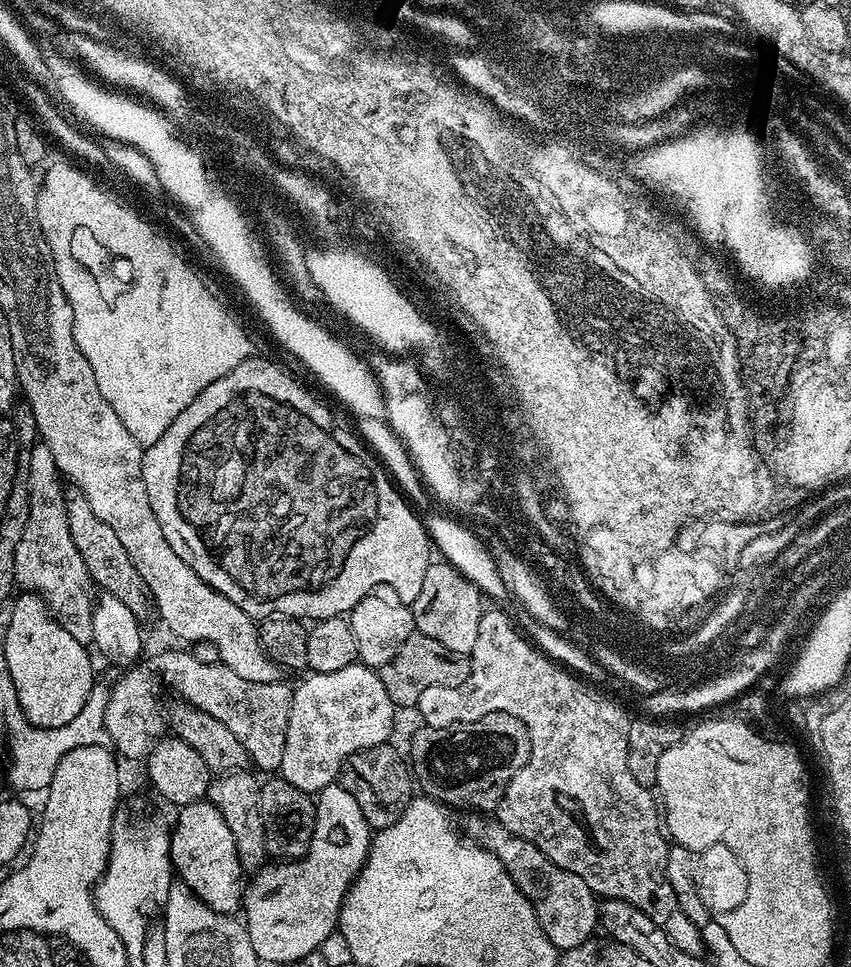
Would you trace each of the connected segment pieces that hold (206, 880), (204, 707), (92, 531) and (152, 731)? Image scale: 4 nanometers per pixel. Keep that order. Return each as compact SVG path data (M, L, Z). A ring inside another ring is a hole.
M208 799L195 800L179 809L176 824L171 829L172 851L170 861L175 875L206 906L215 912L236 914L242 908L242 869L238 862L238 850L234 846L234 834L226 826L226 818Z
M188 650L162 653L156 660L156 672L180 695L177 697L181 701L230 726L234 738L244 744L253 765L265 768L268 774L279 769L282 750L286 750L286 726L292 705L292 688L287 683L246 682L246 678L238 678L225 664L198 662Z
M72 486L66 492L66 516L70 522L70 538L74 538L74 546L78 546L78 554L82 554L82 562L86 562L86 570L92 577L93 585L104 592L114 594L138 618L144 618L148 608L150 612L150 593L144 579L138 574L134 562L130 562L130 554L122 547L118 534L94 514L90 502L86 502L86 494ZM101 587L101 588L100 588Z
M132 666L116 685L109 687L109 702L106 703L105 728L109 732L111 747L121 757L143 761L166 732L166 712L160 709L160 688L156 676L148 668Z

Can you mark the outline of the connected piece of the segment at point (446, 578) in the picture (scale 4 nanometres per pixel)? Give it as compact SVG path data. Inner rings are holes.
M429 564L426 579L422 582L422 594L418 594L410 607L415 631L426 634L426 638L434 638L434 642L442 642L442 646L446 646L450 653L468 656L474 650L474 642L478 638L478 622L482 622L486 600L474 582L464 577L453 564Z

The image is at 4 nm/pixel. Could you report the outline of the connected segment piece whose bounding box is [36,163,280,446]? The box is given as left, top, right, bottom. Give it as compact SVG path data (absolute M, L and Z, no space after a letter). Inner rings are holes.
M50 164L43 169L45 170L44 180L42 176L42 183L36 193L36 209L38 222L42 226L42 234L52 251L58 282L74 310L76 323L74 338L78 342L78 350L86 354L86 362L90 362L94 370L94 382L98 382L98 390L102 390L102 398L110 402L114 414L122 418L122 426L130 430L130 434L140 445L153 444L158 442L158 438L162 438L162 434L166 434L170 422L174 422L174 418L178 418L178 414L182 414L182 410L186 410L186 406L190 406L190 402L194 402L194 398L198 398L198 394L202 394L202 390L206 390L210 382L218 382L218 378L230 374L230 370L234 370L234 366L242 362L248 364L254 359L269 359L270 350L279 349L280 336L276 335L275 327L267 319L263 305L250 294L248 289L244 288L244 284L241 284L236 276L233 276L224 260L221 260L220 252L212 247L207 236L200 232L200 224L194 218L192 208L186 202L177 199L174 192L165 192L164 196L177 211L181 212L183 224L180 234L172 232L163 240L138 213L131 212L126 205L120 204L112 196L107 196L86 173L79 172L72 164Z

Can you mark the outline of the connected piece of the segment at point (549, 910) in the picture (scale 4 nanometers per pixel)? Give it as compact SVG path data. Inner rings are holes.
M472 814L467 818L467 835L480 847L494 853L502 866L506 866L518 890L530 902L546 938L554 942L556 949L582 946L593 939L592 931L598 928L598 897L590 890L590 886L586 886L586 882L582 882L582 878L578 878L578 874L570 874L570 870L562 870L562 866L550 862L550 858L546 858L538 846L526 842L521 836L510 834L510 830L506 830L499 820L480 814Z

